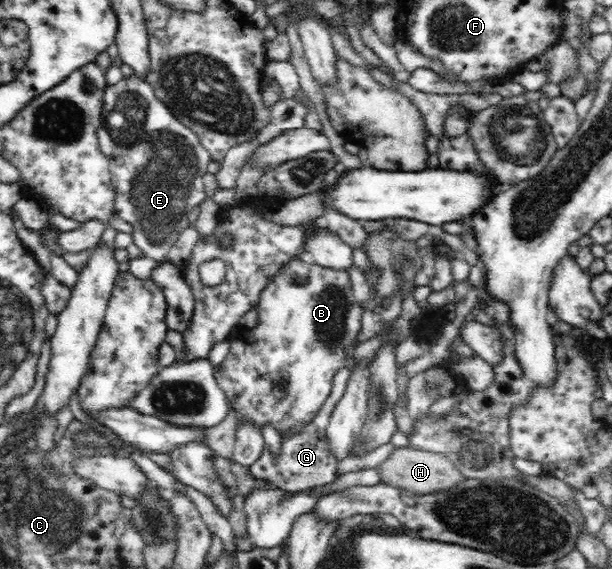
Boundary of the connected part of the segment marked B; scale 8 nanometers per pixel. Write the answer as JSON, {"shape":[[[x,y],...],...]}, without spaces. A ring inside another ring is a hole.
{"shape":[[[295,257],[287,264],[283,265],[276,275],[271,277],[271,282],[267,284],[266,288],[261,291],[261,298],[258,300],[257,306],[257,323],[256,325],[246,330],[243,343],[243,366],[231,366],[229,364],[229,370],[223,368],[224,362],[221,362],[220,366],[215,366],[214,375],[217,379],[217,384],[227,397],[227,405],[229,405],[229,411],[235,411],[235,423],[237,428],[247,423],[247,425],[253,425],[255,429],[263,430],[265,425],[273,427],[281,438],[288,437],[289,435],[298,435],[304,431],[304,428],[314,419],[314,416],[321,410],[323,403],[328,399],[334,387],[334,378],[342,368],[346,367],[347,360],[351,360],[351,356],[348,355],[347,350],[349,348],[355,350],[358,344],[357,337],[361,331],[361,316],[365,308],[361,307],[357,303],[357,299],[353,295],[353,286],[349,278],[348,271],[333,270],[331,268],[325,268],[317,263],[313,263],[308,258]]]}

